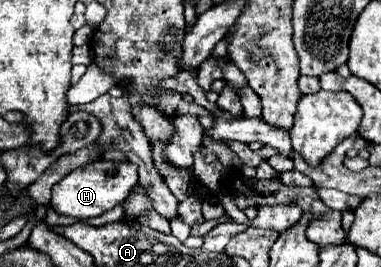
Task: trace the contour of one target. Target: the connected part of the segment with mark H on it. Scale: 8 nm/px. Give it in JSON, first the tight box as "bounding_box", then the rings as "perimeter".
{"bounding_box":[50,159,138,219],"perimeter":[[[100,159],[100,161],[86,165],[84,169],[76,169],[72,173],[68,173],[60,183],[56,183],[52,189],[50,205],[56,213],[68,215],[68,217],[78,217],[78,219],[98,217],[98,215],[110,211],[112,207],[116,207],[118,203],[122,203],[134,189],[136,181],[138,181],[136,165],[128,163],[126,159],[116,161],[116,163]]]}

